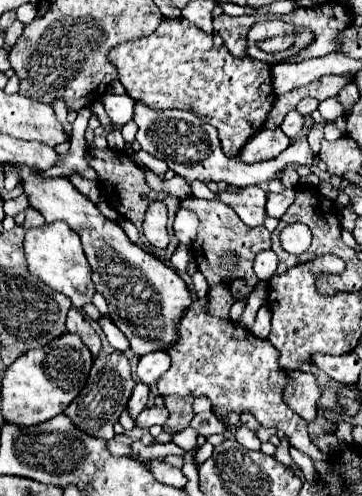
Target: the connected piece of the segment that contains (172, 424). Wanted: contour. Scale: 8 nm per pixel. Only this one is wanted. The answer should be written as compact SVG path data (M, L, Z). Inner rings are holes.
M163 395L163 401L165 401L165 407L169 409L169 419L163 425L163 429L171 431L175 435L175 433L183 431L185 427L189 427L191 419L195 415L191 409L193 399L179 399L179 395Z

